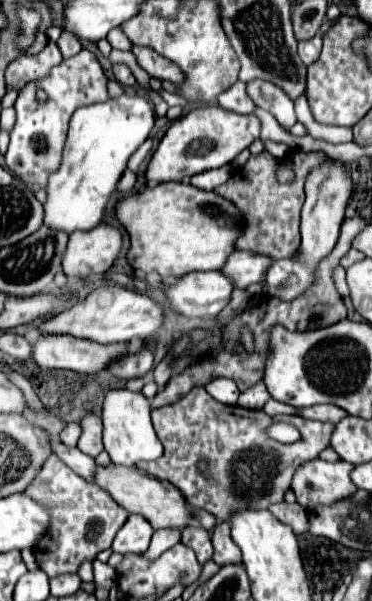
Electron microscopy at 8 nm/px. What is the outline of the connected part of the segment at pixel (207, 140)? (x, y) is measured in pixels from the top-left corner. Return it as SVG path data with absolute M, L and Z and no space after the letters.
M220 106L196 108L172 122L148 164L146 178L150 182L182 182L184 178L190 178L204 170L230 164L242 150L246 150L254 140L260 138L260 126L260 118L254 114L236 114Z

